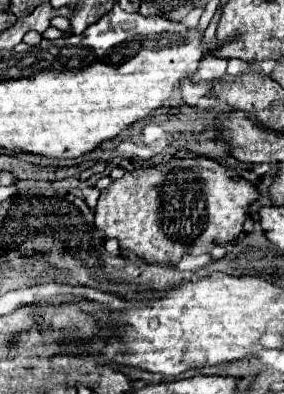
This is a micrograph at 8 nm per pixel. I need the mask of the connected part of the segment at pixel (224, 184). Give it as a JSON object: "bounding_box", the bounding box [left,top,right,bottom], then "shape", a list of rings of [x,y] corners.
{"bounding_box":[94,157,256,263],"shape":[[[190,157],[190,159],[168,159],[166,165],[140,167],[124,173],[124,177],[112,181],[106,189],[102,189],[100,199],[94,209],[94,223],[106,235],[120,243],[122,249],[128,249],[148,263],[178,263],[184,253],[202,255],[210,253],[214,245],[226,245],[234,241],[242,233],[242,223],[246,219],[248,207],[256,201],[256,187],[234,173],[234,177],[220,163],[208,157]]]}

